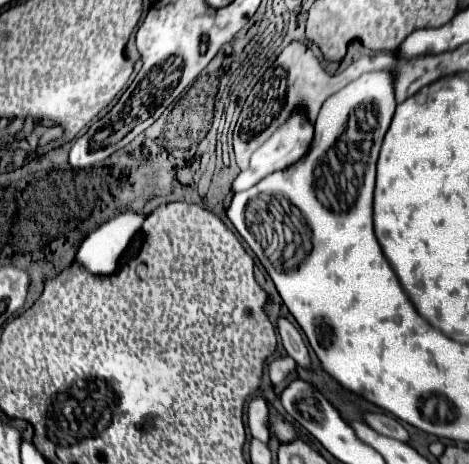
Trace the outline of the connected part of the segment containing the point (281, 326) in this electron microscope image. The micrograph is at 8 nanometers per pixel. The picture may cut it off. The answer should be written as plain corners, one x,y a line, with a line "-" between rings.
279,317
277,319
277,331
281,335
281,341
283,341
283,347
285,351
303,367
309,367
309,353
307,353
307,347
299,335
299,331
295,329
295,325
285,319
285,317

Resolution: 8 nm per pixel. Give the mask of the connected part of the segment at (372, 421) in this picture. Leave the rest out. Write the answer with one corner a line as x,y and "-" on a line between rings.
367,413
365,423
369,427
373,427
375,431
379,431
381,435
385,435
385,437
393,437
393,439
399,439
399,441
409,441
409,433
405,431
405,427
397,419
389,417
389,415

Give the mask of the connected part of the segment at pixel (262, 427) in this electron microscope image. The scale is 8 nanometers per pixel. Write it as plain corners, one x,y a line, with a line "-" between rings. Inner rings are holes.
253,397
247,409
249,431
255,439
267,443
269,441
269,403
265,397

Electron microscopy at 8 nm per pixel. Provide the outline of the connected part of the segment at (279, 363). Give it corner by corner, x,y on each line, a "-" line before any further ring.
287,355
287,357
277,357
269,363
269,379
273,385
283,383
295,369
295,361

